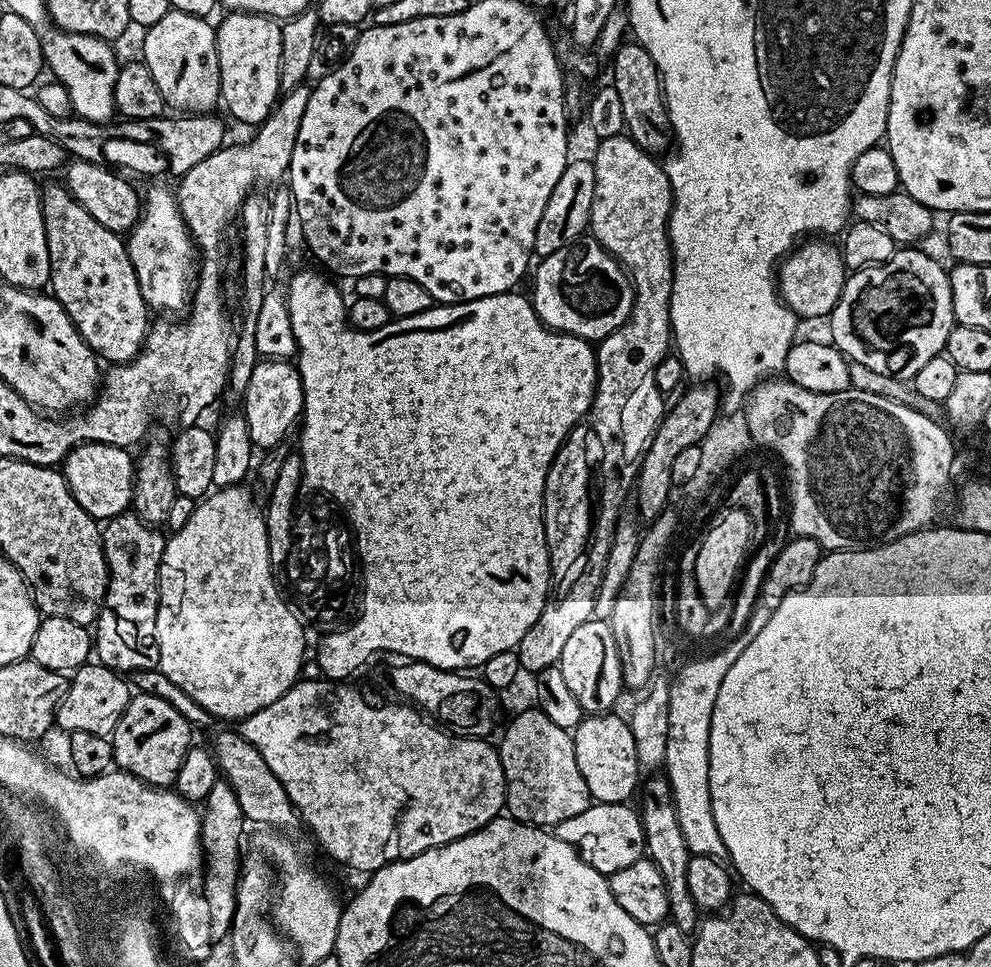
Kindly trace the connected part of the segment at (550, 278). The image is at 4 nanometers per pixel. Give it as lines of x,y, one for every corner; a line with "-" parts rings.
579,238
565,248
555,250
554,254
535,265
534,276
535,272
536,281
530,291
532,307
536,309
540,321
555,331
580,336
589,342
599,342
614,334
614,330
618,330
618,326
622,326
630,314
634,302
632,281
623,263
608,253
595,238

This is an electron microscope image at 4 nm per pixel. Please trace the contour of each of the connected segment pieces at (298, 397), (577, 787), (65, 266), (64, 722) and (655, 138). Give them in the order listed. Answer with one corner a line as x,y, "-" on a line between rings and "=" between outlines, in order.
261,359
260,364
252,368
248,376
248,385
244,388
244,408
242,415
246,418
246,426
250,430
250,438
257,449
267,450
286,440
287,432
297,427
304,410
304,387
300,381
300,370
295,363
287,360
=
529,710
526,712
517,712
511,717
513,719
508,724
508,729
504,732
504,737
498,743
500,761
504,771
504,798
506,801
506,812
511,819
519,820
521,824
530,824
533,826
554,826
558,822
566,822
566,818
574,818
574,814
582,814
589,804
593,803
590,790
586,786
586,778
582,778
582,770
578,770
578,758
574,754
574,742
572,741
573,733
562,726
556,726
554,722
539,710
=
45,183
40,205
52,263
51,295
64,307
78,334
101,361
115,365
134,360
148,334
150,309
142,298
125,241
106,230
102,222
90,218
63,183
=
99,662
86,663
71,673
66,694
56,708
55,727
65,728
65,733
68,734
86,730
90,734
111,737
114,726
118,726
118,718
122,718
129,699
130,684
121,673
=
624,42
610,61
612,80
610,86
618,90
622,101
622,118
627,135
645,152
667,153
673,147
672,123
668,117
668,105
664,103
664,85
660,83
660,71
650,54
640,44

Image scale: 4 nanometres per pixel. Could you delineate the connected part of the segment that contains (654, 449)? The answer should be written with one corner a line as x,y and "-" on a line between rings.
696,382
693,388
688,388
676,400
676,405
667,409
666,415
660,422
652,441
648,443
642,459
639,461
640,476
638,472
638,486
640,490
640,512
645,516
645,521
655,519
669,503
668,495
674,491
672,482
672,467
678,450
686,450
686,446
699,444
707,431
717,420
722,408
722,392
715,388
712,382

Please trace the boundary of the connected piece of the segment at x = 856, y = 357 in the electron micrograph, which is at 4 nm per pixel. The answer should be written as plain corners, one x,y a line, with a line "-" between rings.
916,246
901,247
886,263
857,268
845,279
840,300
830,317
830,340
852,364
867,366
874,370
874,374
911,378
926,366
926,362
930,362
930,358
944,352
946,338
950,338
950,330
956,323
948,281
949,269
920,250

